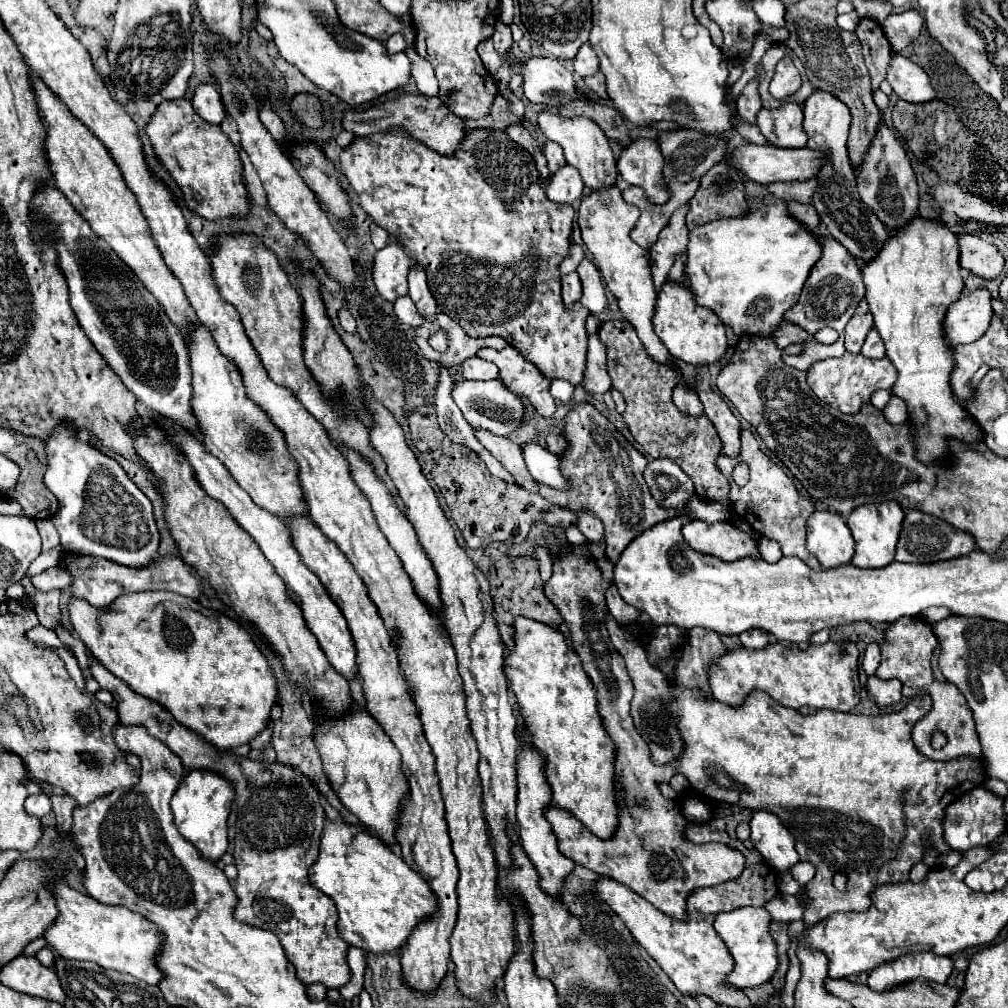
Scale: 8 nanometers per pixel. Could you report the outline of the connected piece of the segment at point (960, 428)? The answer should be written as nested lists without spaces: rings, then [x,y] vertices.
[[[914,216],[904,228],[898,228],[898,232],[884,242],[882,250],[872,260],[860,266],[860,272],[866,286],[866,300],[874,316],[874,326],[886,344],[886,356],[894,362],[898,370],[898,380],[892,388],[892,394],[900,396],[908,404],[908,418],[918,426],[914,434],[918,458],[922,462],[946,458],[948,450],[944,444],[948,438],[958,438],[964,442],[980,442],[982,430],[952,394],[950,388],[950,372],[954,364],[952,348],[944,344],[942,338],[942,318],[946,314],[946,308],[960,298],[964,288],[964,280],[960,276],[958,236],[952,230],[948,230],[942,220]]]

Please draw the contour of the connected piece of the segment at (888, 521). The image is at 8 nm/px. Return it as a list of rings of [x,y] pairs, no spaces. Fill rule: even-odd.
[[[894,502],[868,504],[858,506],[848,516],[848,528],[856,540],[856,552],[852,556],[852,564],[858,568],[882,568],[894,560],[894,548],[898,542],[898,534],[902,528],[902,508]]]

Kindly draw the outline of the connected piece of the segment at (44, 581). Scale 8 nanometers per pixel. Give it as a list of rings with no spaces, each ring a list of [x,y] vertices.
[[[60,566],[56,568],[48,568],[46,572],[32,576],[32,584],[38,590],[52,590],[52,588],[60,588],[60,590],[68,590],[74,582],[74,576],[68,570],[62,570]]]

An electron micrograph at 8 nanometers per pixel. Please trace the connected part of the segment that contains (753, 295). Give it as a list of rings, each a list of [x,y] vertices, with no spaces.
[[[786,204],[762,206],[738,218],[720,218],[690,230],[686,262],[686,274],[692,286],[690,290],[694,292],[696,302],[714,310],[724,324],[732,326],[736,336],[746,332],[770,336],[774,328],[778,328],[784,312],[796,304],[810,270],[820,258],[820,248],[822,244],[816,236],[788,212]]]

